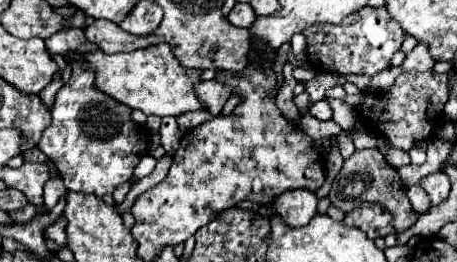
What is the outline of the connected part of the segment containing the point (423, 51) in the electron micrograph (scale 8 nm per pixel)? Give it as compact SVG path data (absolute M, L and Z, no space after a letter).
M420 42L410 54L406 54L404 64L402 64L402 72L410 72L410 70L428 72L428 70L432 70L432 66L434 66L434 60L428 54L428 46Z

